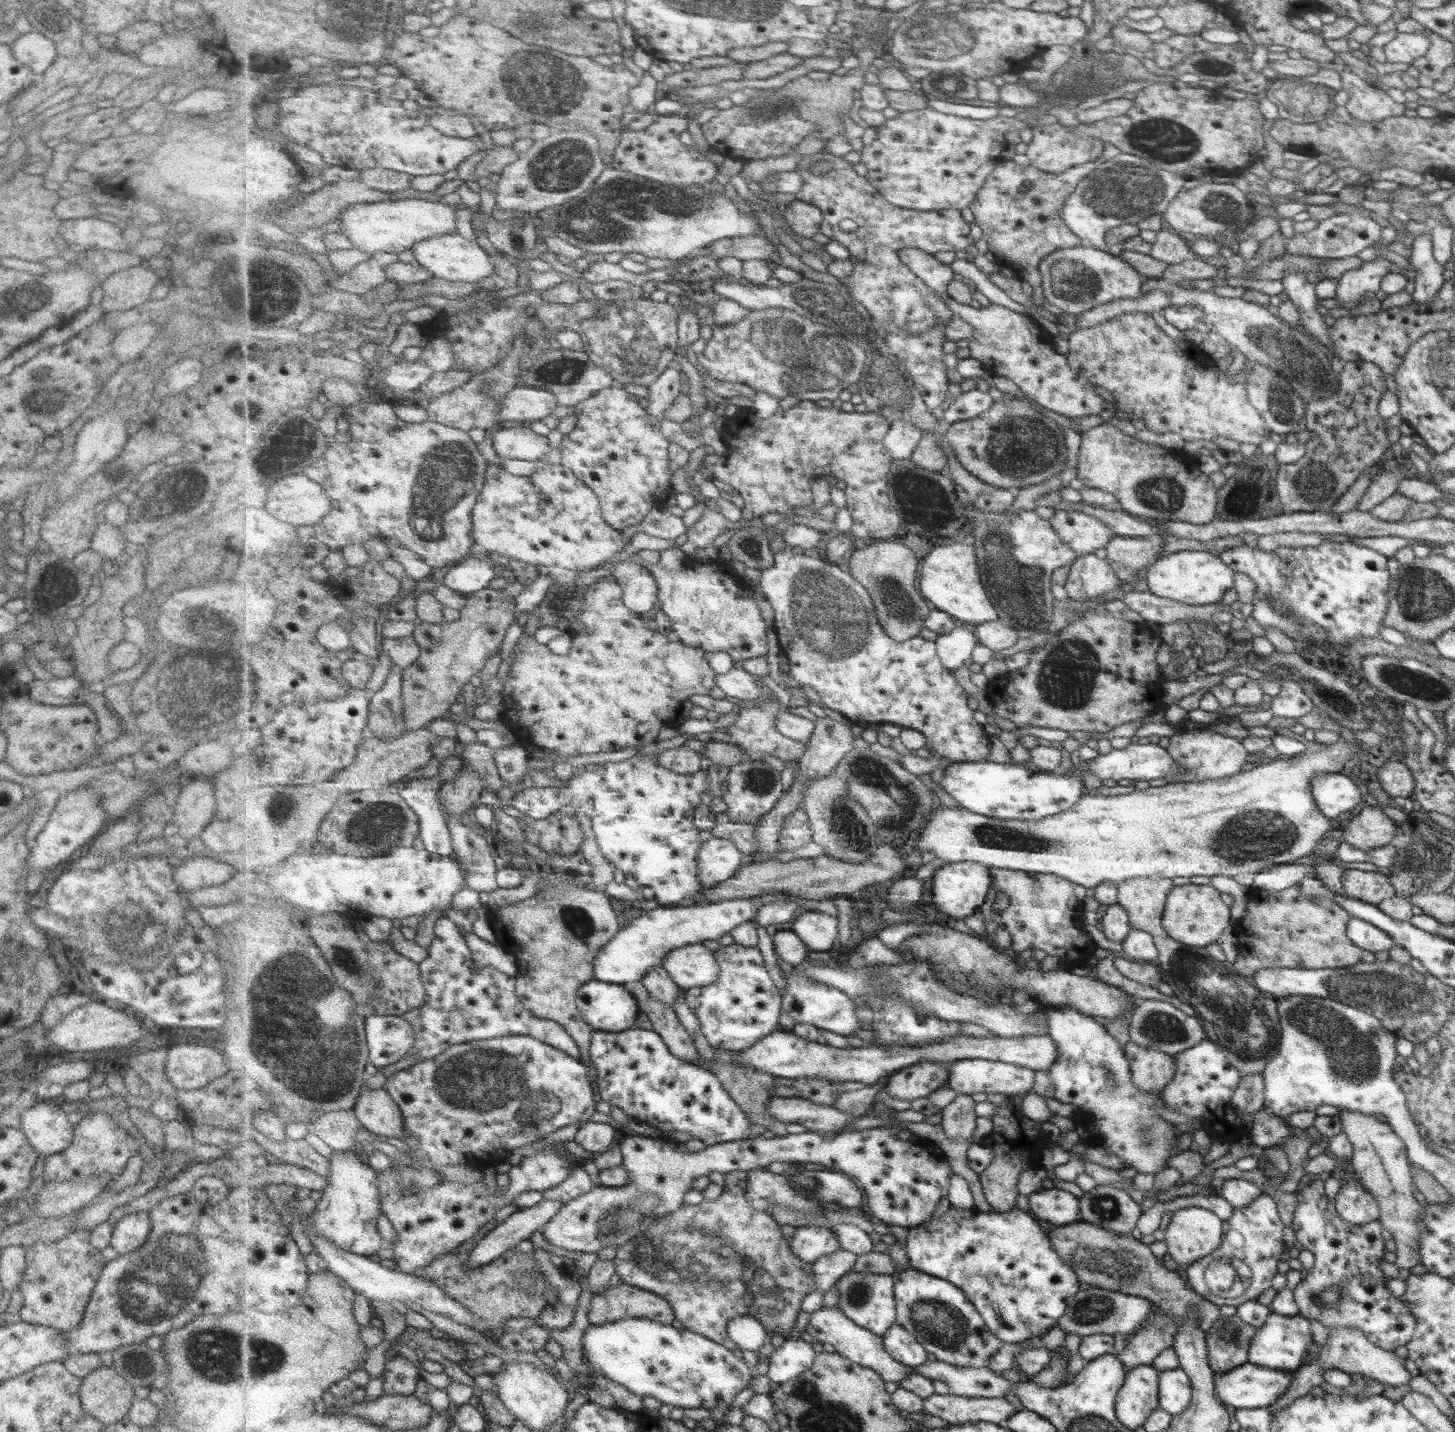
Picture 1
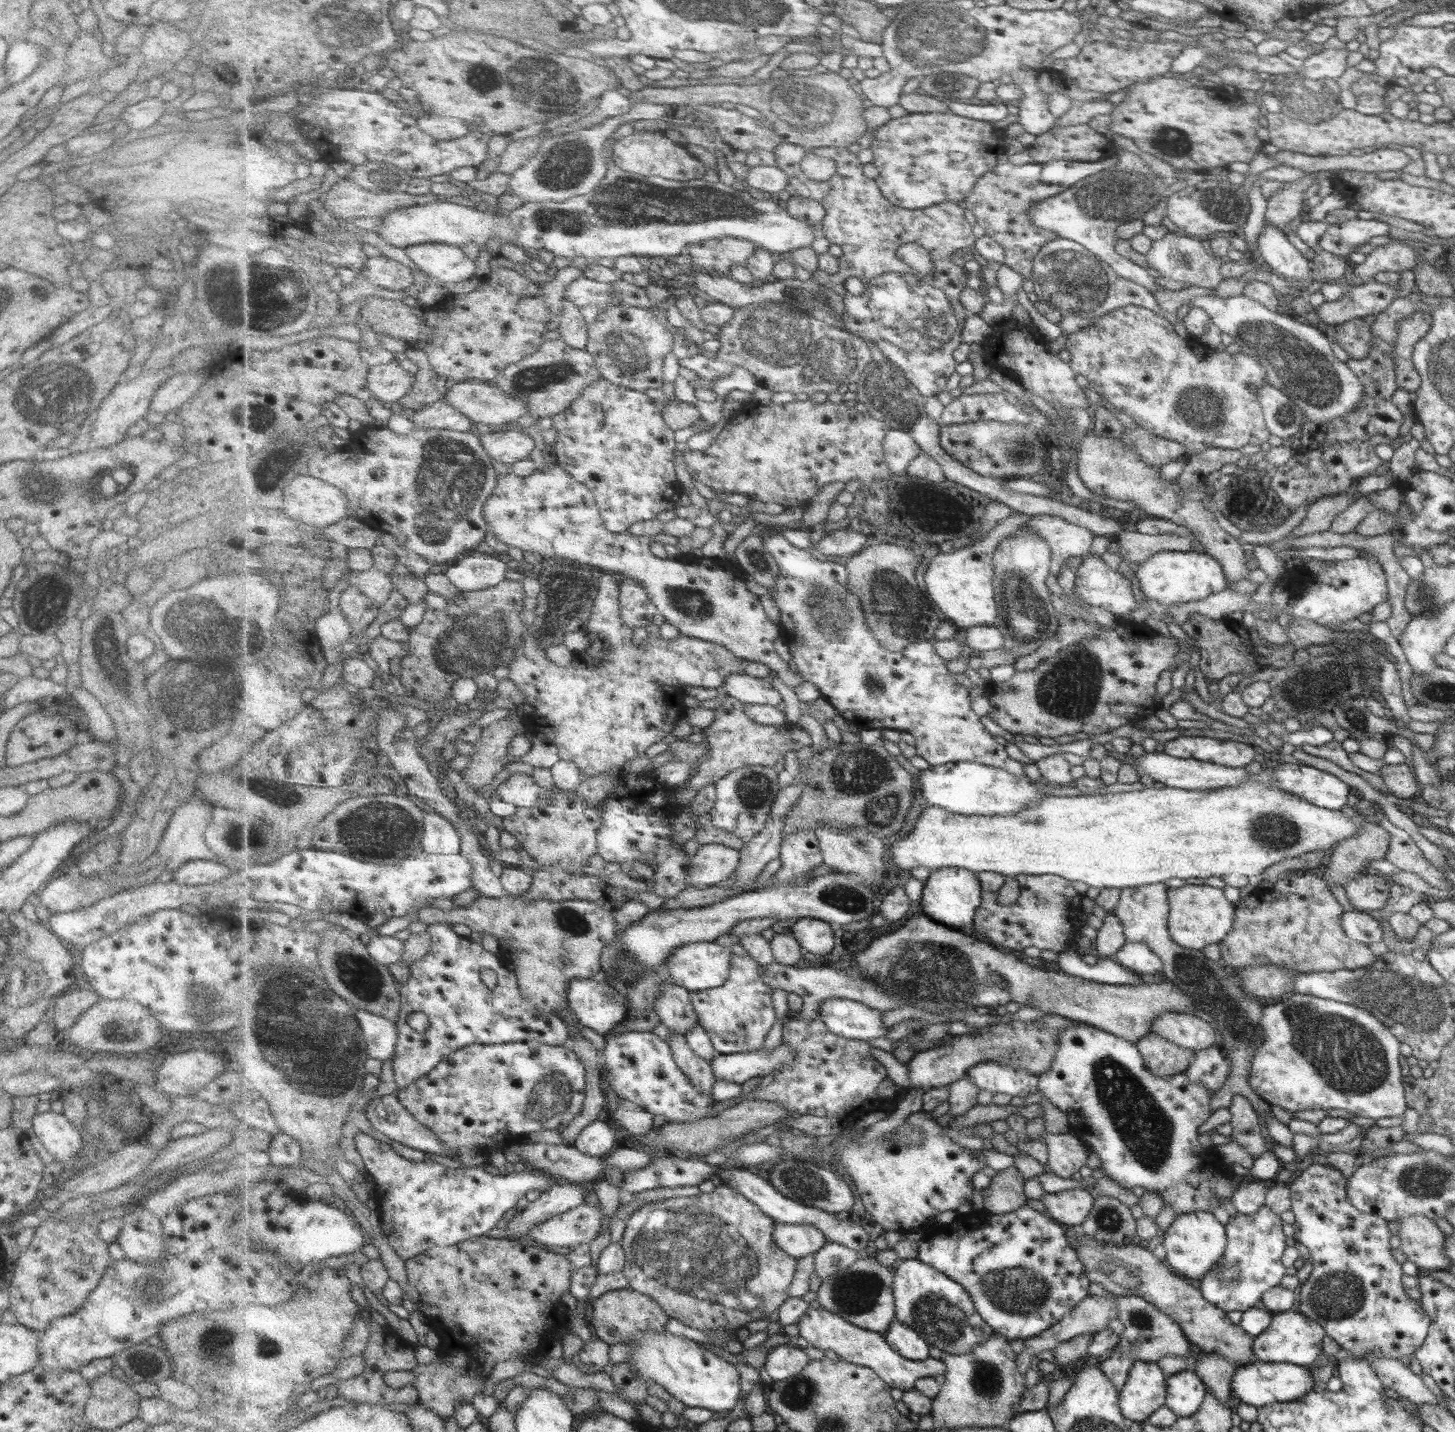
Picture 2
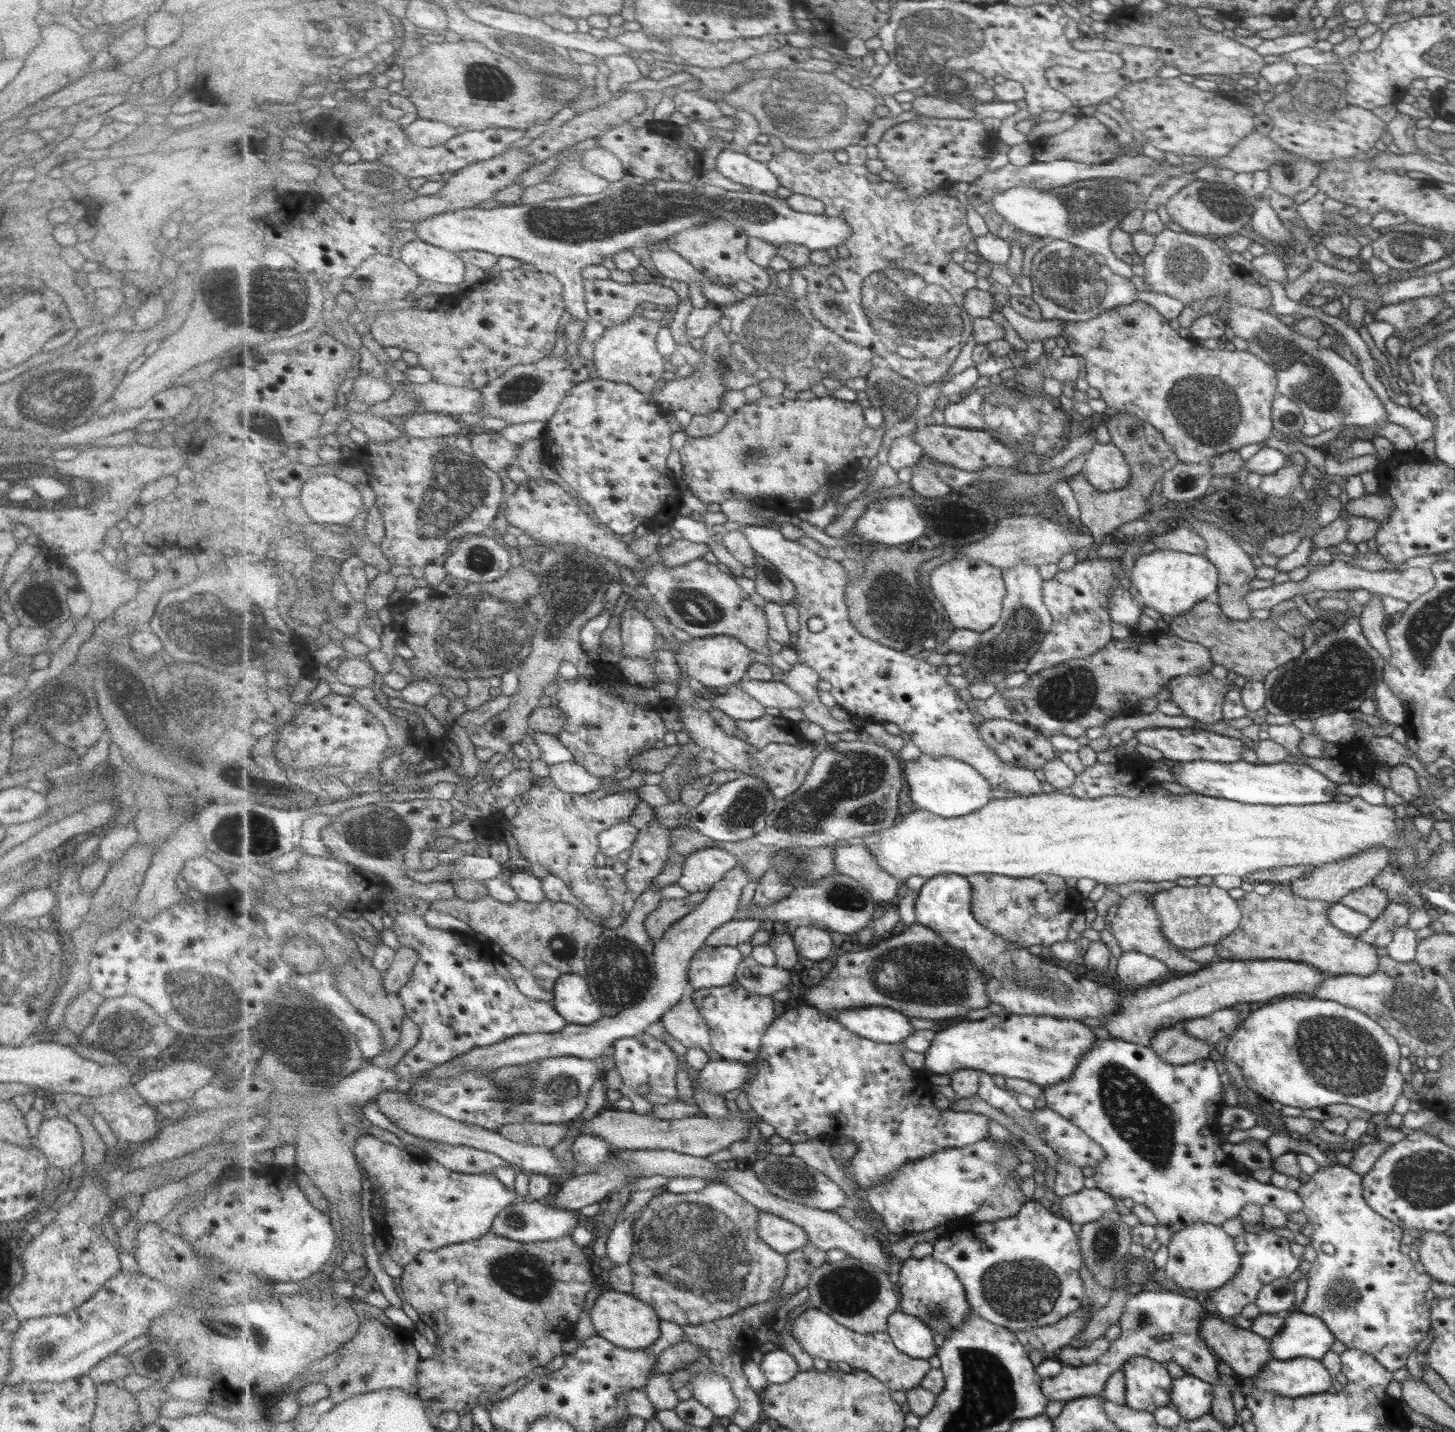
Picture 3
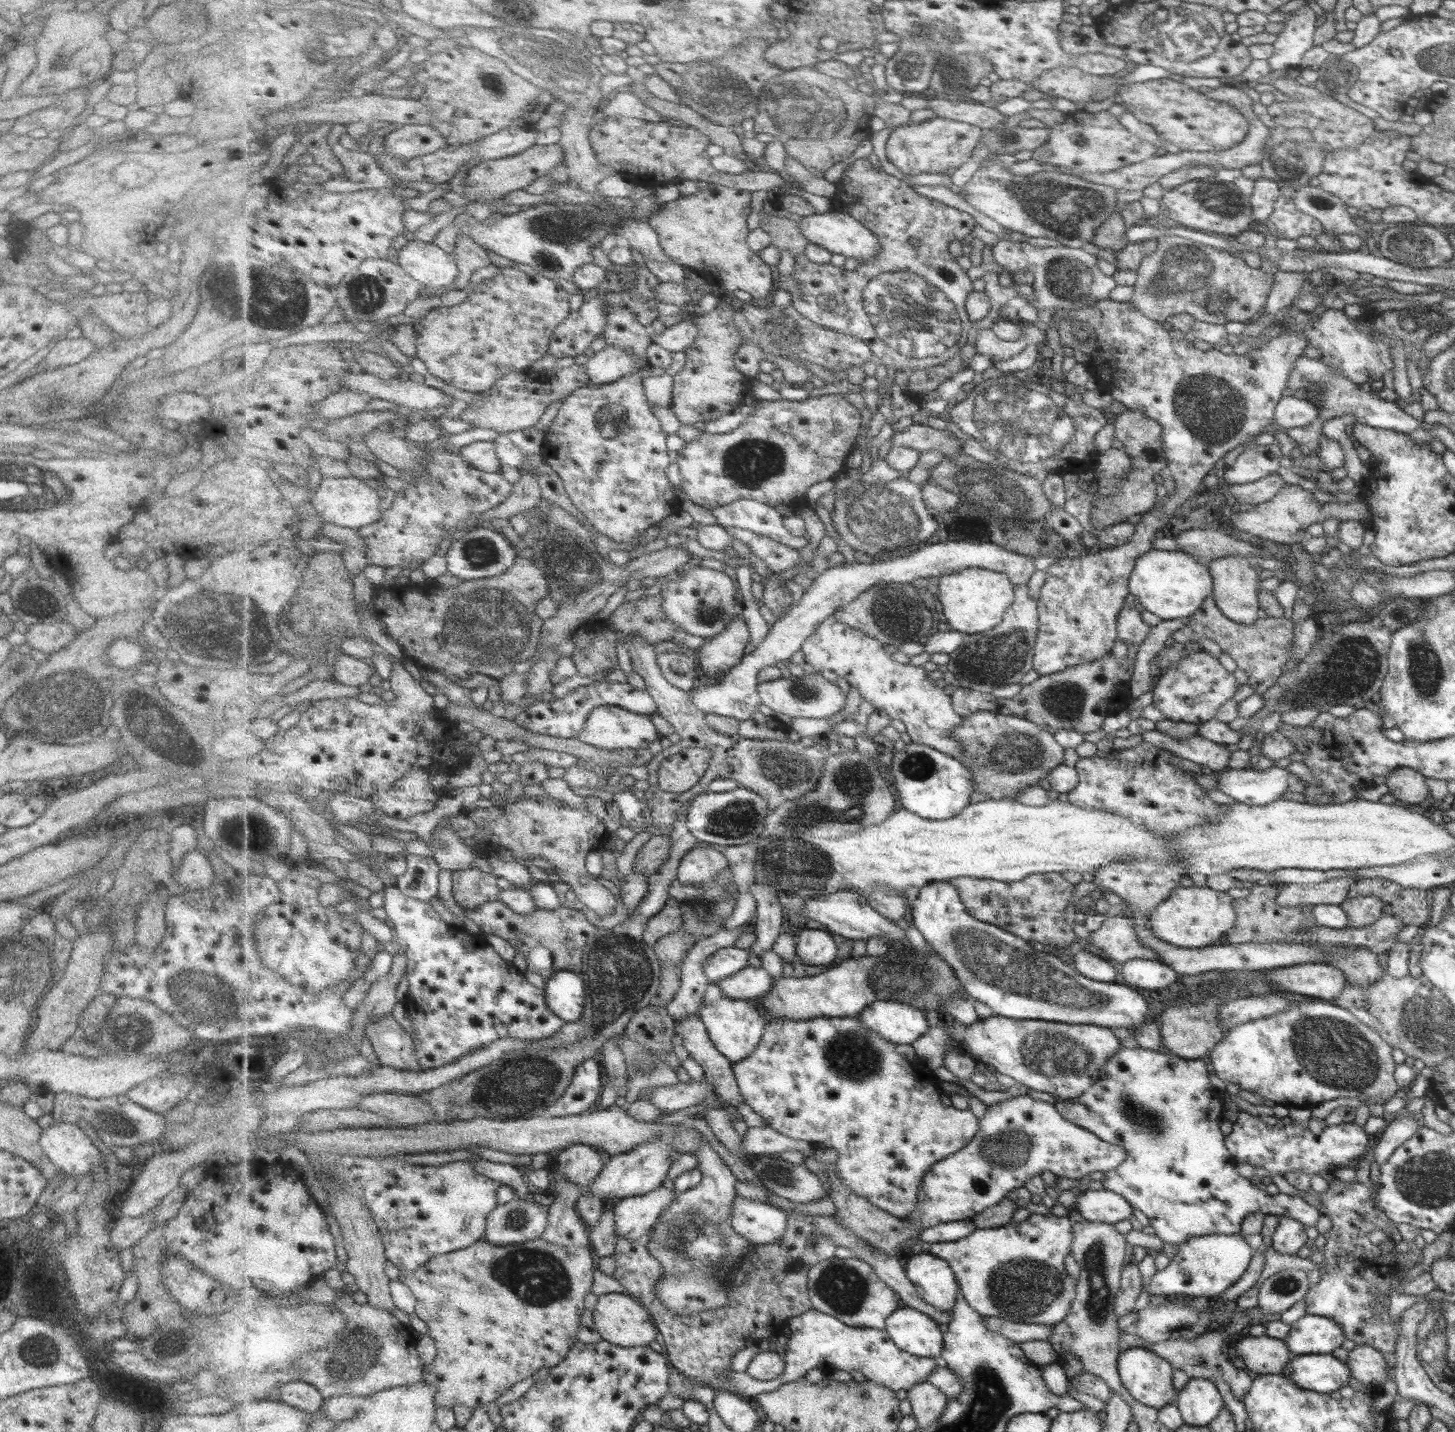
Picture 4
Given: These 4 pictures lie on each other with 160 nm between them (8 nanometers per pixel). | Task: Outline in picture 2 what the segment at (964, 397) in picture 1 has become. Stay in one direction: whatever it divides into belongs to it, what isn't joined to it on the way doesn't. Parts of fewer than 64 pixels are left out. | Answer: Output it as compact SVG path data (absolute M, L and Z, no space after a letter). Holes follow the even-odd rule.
M999 393L961 395L945 407L942 424L962 424L979 420L997 420L1007 423L1030 425L1032 418L1022 408L1011 404Z

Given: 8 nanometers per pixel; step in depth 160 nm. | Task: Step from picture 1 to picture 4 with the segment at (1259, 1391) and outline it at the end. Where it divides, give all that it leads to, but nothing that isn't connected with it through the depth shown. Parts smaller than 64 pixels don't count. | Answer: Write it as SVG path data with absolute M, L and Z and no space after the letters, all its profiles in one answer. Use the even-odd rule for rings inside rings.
M1332 1354L1297 1355L1281 1374L1292 1379L1296 1386L1320 1394L1330 1394L1352 1381L1348 1363L1342 1363Z

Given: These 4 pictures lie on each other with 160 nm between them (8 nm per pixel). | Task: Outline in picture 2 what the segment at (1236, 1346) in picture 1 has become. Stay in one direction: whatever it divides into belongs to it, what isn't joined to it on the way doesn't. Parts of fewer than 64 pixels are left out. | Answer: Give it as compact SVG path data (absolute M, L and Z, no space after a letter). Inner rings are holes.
M1199 1353L1193 1370L1220 1402L1228 1403L1231 1400L1230 1383L1237 1367L1235 1362L1231 1362L1223 1354Z

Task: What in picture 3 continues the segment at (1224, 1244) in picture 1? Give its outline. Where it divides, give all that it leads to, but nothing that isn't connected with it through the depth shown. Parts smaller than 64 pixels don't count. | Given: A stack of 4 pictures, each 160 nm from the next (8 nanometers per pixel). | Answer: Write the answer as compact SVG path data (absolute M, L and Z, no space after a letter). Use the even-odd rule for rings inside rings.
M1264 1225L1264 1230L1256 1233L1244 1233L1233 1237L1237 1253L1242 1258L1242 1268L1236 1276L1226 1281L1220 1289L1209 1293L1210 1300L1214 1302L1220 1317L1236 1316L1242 1312L1242 1308L1250 1302L1257 1300L1258 1293L1271 1282L1279 1278L1286 1278L1300 1266L1299 1258L1292 1256L1288 1240L1275 1234L1274 1231Z

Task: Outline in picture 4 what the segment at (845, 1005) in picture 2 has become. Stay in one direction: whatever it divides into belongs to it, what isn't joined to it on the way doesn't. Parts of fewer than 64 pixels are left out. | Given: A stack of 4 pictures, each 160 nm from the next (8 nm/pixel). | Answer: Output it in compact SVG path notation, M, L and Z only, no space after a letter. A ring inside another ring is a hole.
M895 1001L876 1002L858 1018L895 1045L914 1045L931 1029L927 1011Z

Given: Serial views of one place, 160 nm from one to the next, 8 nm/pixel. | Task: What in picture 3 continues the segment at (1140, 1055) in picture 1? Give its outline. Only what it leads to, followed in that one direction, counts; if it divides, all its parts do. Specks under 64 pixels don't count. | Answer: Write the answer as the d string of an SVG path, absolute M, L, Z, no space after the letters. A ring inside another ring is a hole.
M1176 1027L1161 1029L1150 1044L1150 1048L1157 1052L1162 1060L1173 1063L1174 1066L1209 1059L1210 1053L1216 1046L1194 1039L1189 1032Z

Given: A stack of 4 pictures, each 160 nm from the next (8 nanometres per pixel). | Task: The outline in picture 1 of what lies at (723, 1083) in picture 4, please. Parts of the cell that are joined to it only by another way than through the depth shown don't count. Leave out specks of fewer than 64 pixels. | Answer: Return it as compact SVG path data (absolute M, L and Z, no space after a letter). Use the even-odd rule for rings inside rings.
M664 965L655 966L654 970L650 970L650 974L646 974L642 983L654 998L658 998L660 1002L666 1002L668 1006L674 1008L674 1012L677 1012L676 1006L678 1006L682 988L673 980Z

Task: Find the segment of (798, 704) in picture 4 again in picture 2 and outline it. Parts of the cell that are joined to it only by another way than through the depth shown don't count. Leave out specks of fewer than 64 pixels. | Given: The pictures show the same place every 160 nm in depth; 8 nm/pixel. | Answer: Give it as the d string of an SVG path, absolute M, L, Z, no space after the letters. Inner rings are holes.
M748 672L731 674L723 691L743 704L783 706L782 694L772 686L769 678L757 677Z

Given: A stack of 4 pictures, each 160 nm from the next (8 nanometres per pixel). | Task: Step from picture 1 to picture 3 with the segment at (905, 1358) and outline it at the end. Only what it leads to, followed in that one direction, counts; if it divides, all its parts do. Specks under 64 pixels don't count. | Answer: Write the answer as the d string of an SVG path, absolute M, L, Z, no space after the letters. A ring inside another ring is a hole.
M904 1310L890 1317L889 1332L897 1347L912 1358L930 1360L939 1353L933 1327Z

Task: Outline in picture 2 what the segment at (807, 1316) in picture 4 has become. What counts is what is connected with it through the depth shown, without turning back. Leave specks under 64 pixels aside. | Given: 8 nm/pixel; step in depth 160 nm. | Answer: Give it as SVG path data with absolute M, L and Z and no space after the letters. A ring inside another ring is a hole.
M811 1308L803 1317L800 1326L800 1334L810 1344L824 1351L833 1350L845 1361L867 1366L877 1371L879 1375L893 1388L902 1391L914 1390L919 1378L930 1378L946 1375L949 1366L941 1359L930 1357L925 1361L914 1361L902 1356L888 1342L885 1333L868 1330L845 1319L842 1315L826 1308Z

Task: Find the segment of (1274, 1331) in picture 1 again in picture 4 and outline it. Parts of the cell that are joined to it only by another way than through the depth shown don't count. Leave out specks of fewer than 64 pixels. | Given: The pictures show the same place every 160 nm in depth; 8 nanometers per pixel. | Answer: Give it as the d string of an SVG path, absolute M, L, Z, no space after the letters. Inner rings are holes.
M1305 1315L1290 1325L1290 1332L1283 1341L1288 1343L1289 1349L1297 1356L1303 1354L1332 1354L1336 1348L1341 1347L1342 1342L1346 1339L1340 1323L1334 1322L1332 1318Z

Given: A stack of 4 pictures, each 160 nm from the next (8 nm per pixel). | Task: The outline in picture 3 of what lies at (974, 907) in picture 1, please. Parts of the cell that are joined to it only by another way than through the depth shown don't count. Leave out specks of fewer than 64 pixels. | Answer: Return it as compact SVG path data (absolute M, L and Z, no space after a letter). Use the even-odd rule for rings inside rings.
M959 874L938 875L924 885L916 901L917 921L938 931L954 948L962 950L968 959L978 967L988 980L988 994L994 1004L1006 1009L1009 1014L1050 1016L1056 1019L1079 1020L1083 1018L1108 1018L1118 1010L1118 994L1102 984L1086 980L1081 970L1066 970L1042 955L1034 955L1028 948L1022 948L992 932L977 919L973 911L974 889L969 877Z

